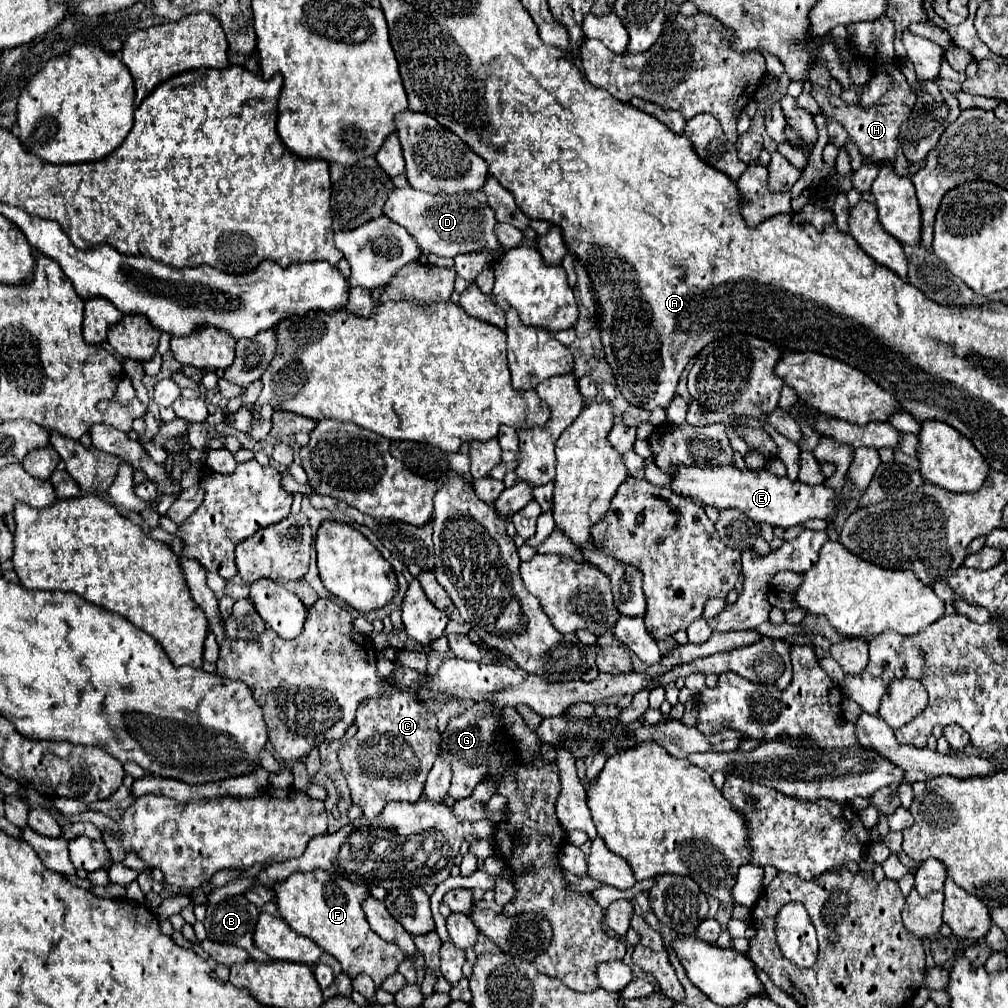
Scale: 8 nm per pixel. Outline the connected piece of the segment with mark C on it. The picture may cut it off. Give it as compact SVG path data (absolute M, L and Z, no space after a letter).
M394 671L384 681L388 683L388 693L384 693L378 699L368 699L368 701L364 701L364 705L360 705L360 709L356 713L358 731L352 739L342 743L342 747L338 751L340 769L350 787L352 803L362 807L366 819L376 817L384 809L384 805L390 801L408 801L408 803L418 801L424 791L428 771L432 769L434 759L438 757L440 733L436 727L436 715L418 699L416 689L408 689L408 691L394 689L394 685L392 685Z

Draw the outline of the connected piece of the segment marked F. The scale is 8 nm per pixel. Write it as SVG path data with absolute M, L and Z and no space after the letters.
M318 869L312 873L292 873L286 881L276 883L274 891L282 919L296 933L310 937L322 951L336 957L342 965L342 971L350 979L358 975L370 975L374 985L380 987L382 981L394 975L398 965L404 961L402 949L378 937L366 921L362 901L368 895L368 887L350 883L340 875Z

